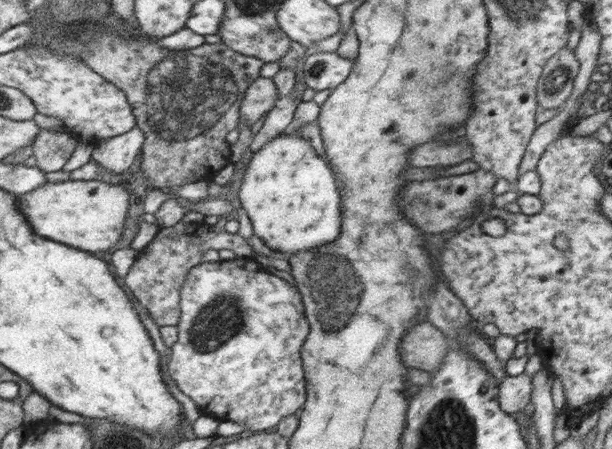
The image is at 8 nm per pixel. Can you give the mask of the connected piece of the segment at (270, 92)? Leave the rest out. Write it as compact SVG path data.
M261 76L247 89L245 100L241 105L241 117L249 125L254 125L274 109L280 97L282 96L273 79Z

